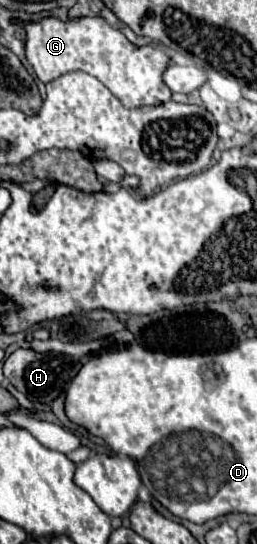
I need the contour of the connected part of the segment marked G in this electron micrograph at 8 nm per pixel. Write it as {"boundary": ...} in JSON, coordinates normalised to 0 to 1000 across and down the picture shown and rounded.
{"boundary":[[[171,31],[156,39],[93,42],[93,57],[109,68],[101,108],[163,153],[304,127],[389,145],[498,197],[623,193],[669,178],[669,167],[630,145],[669,101],[630,79],[529,86],[467,53],[444,53],[397,31],[311,31],[265,39],[226,31]]]}

